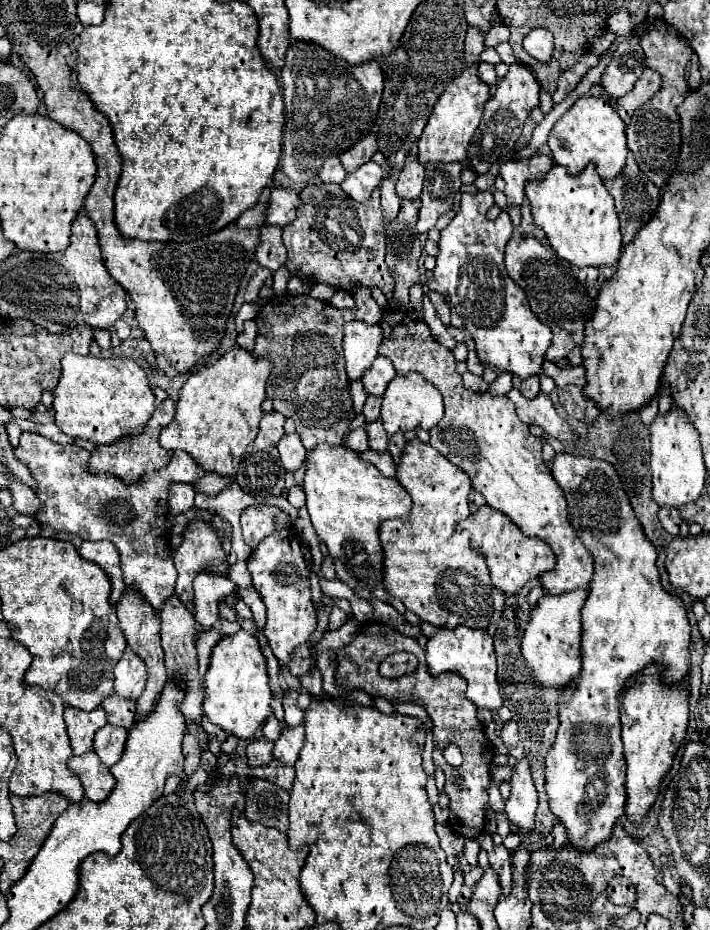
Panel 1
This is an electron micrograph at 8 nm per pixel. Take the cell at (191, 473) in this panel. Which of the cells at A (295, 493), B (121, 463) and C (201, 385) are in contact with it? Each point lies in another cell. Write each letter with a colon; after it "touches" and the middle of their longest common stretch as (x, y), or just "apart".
A: apart
B: touches (120, 476)
C: touches (192, 457)

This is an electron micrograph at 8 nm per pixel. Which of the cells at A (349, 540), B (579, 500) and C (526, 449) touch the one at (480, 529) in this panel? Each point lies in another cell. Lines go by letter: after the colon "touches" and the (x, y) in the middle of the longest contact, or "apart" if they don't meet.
A: apart
B: apart
C: touches (527, 535)

